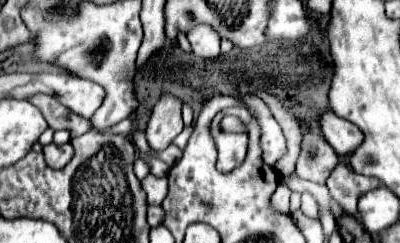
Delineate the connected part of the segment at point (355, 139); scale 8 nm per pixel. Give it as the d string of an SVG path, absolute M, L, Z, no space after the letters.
M334 112L322 116L322 134L346 162L352 152L364 142L364 134L360 132L360 128L344 118L338 118Z

